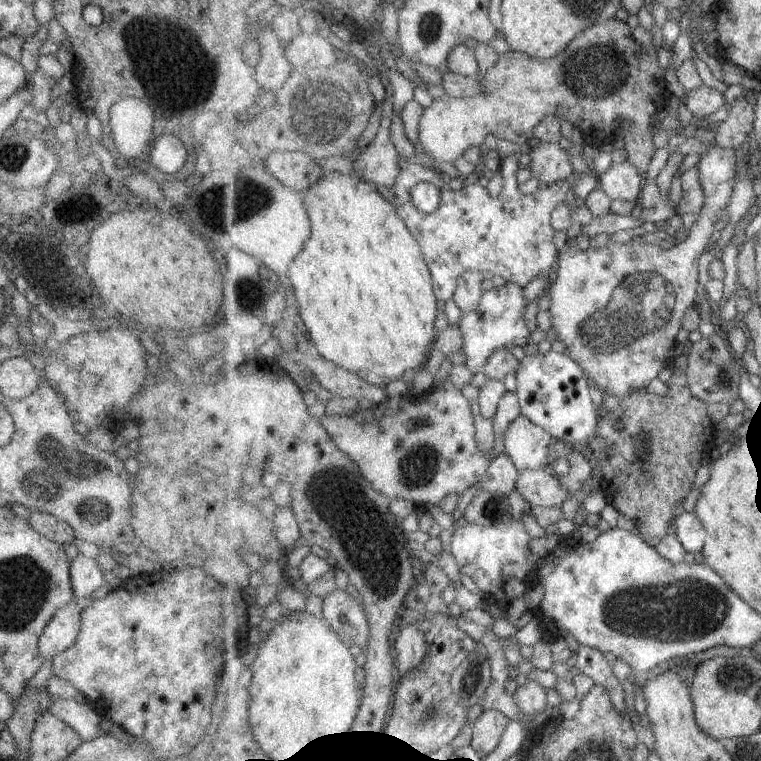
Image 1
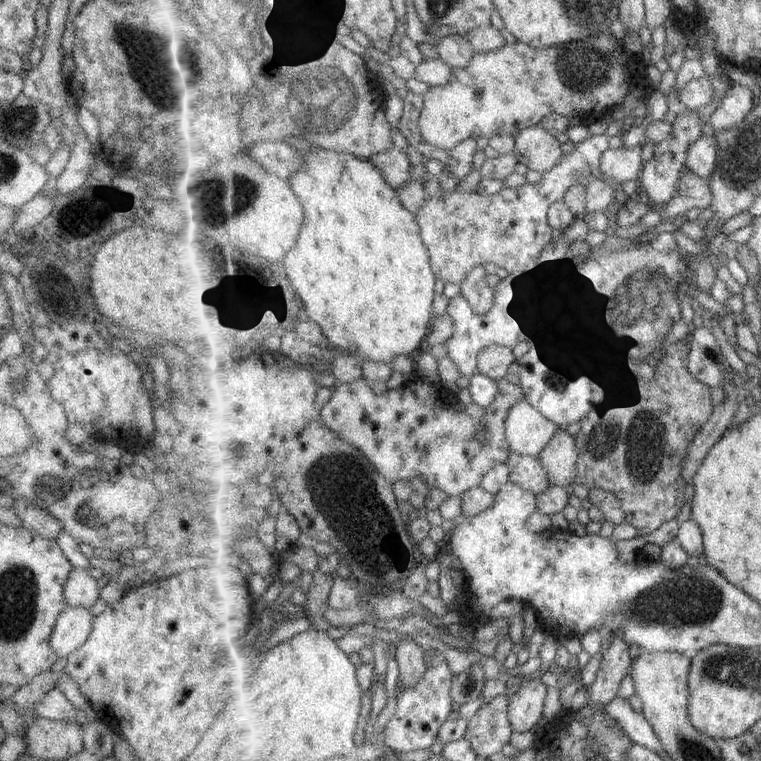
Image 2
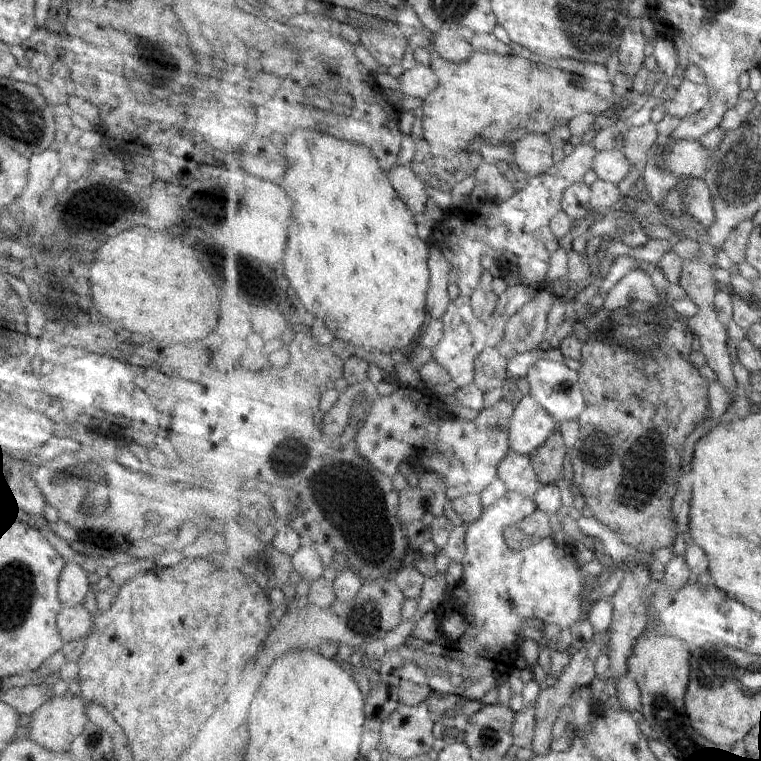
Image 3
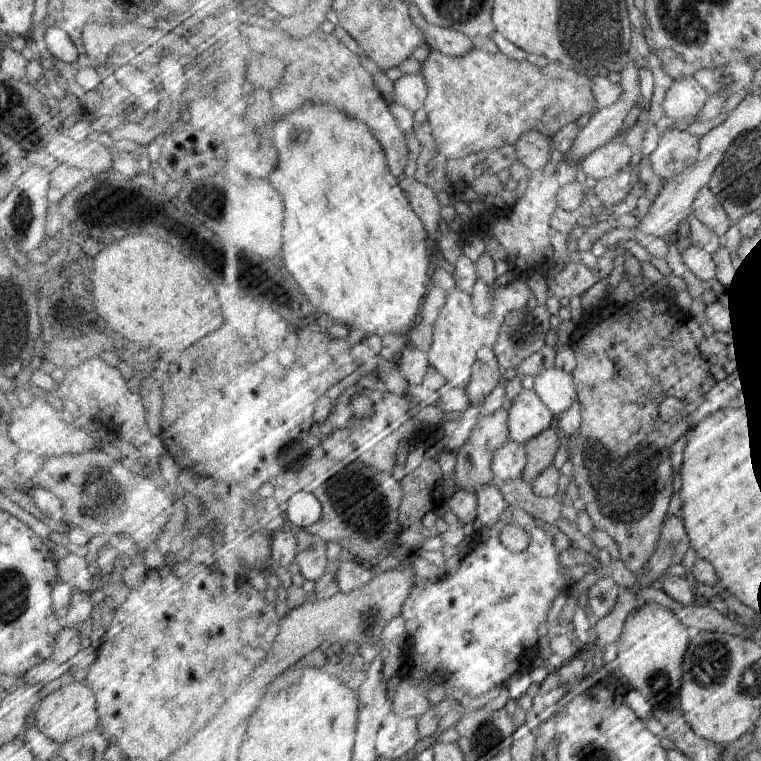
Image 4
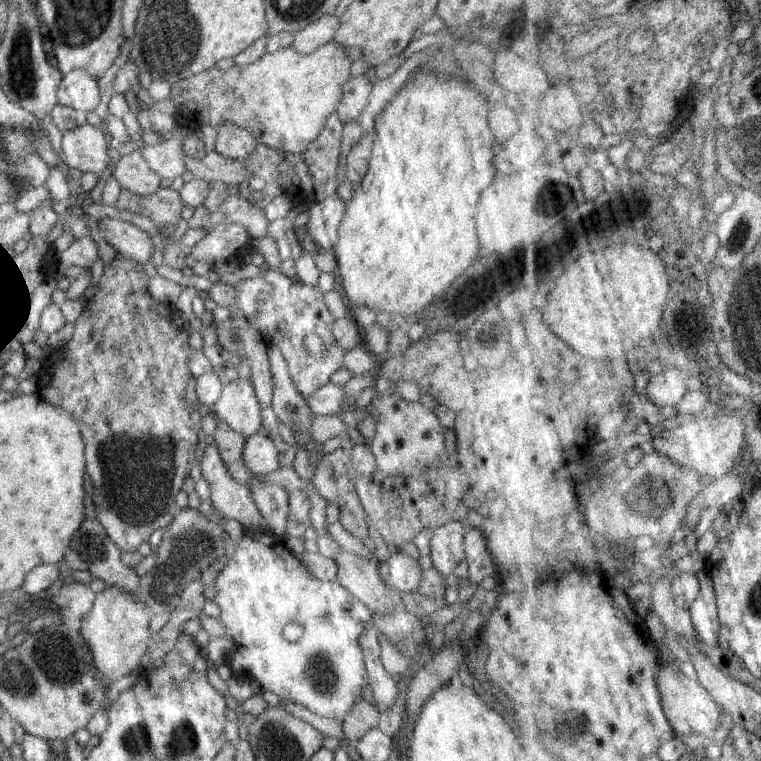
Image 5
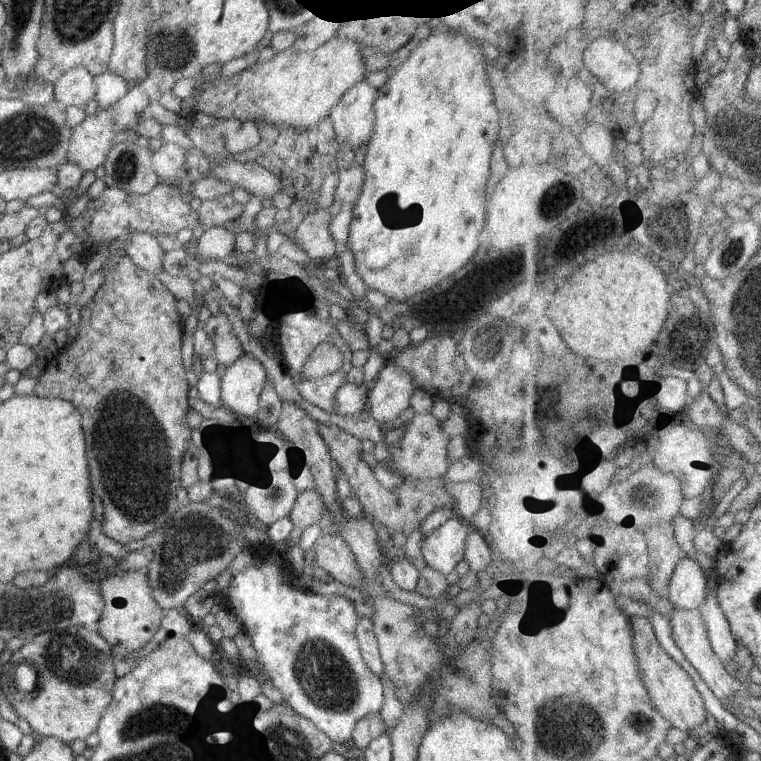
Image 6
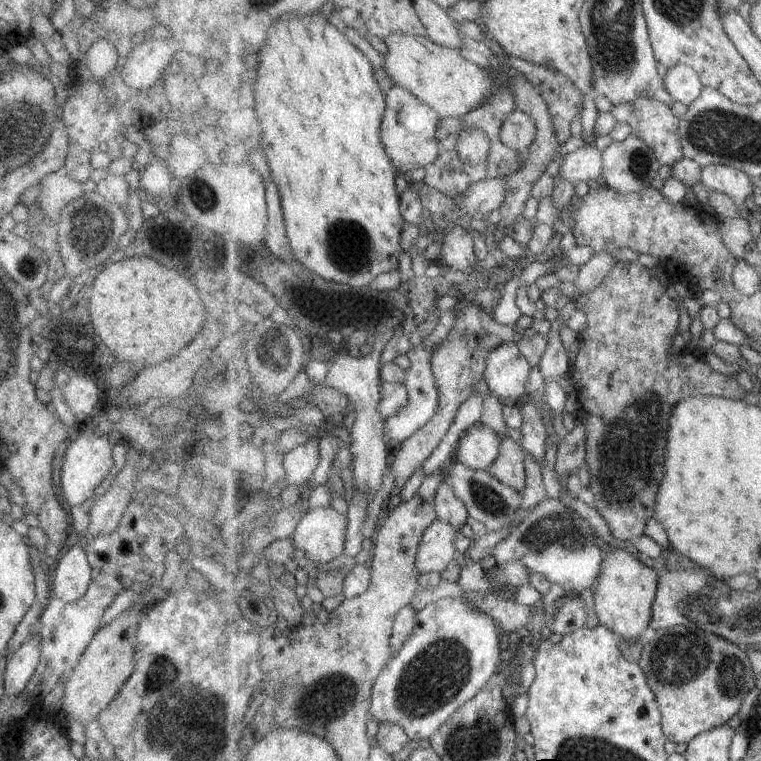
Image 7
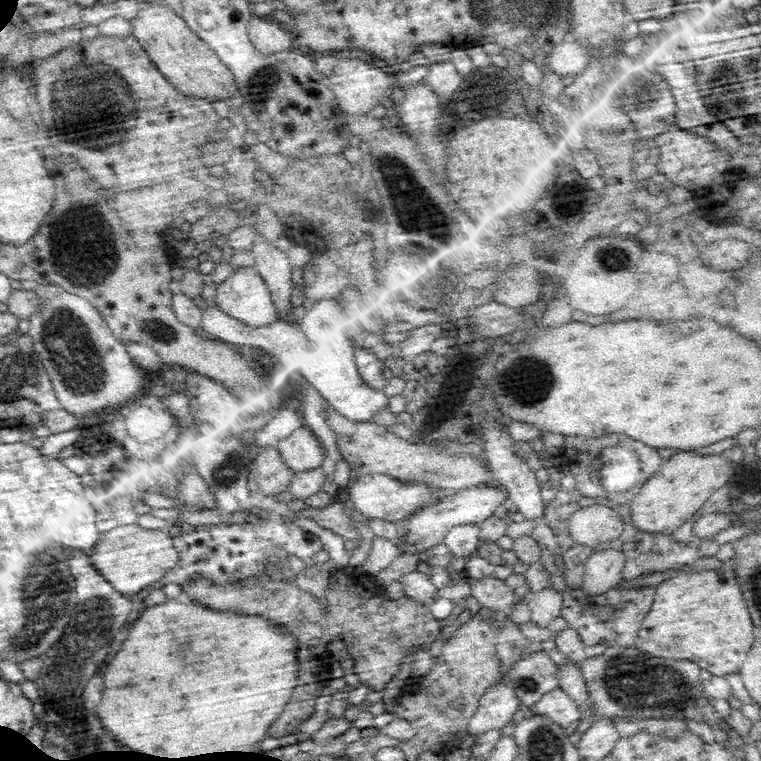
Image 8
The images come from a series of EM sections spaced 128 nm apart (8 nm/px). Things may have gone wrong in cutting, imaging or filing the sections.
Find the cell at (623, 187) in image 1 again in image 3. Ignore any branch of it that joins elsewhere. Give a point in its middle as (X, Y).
(613, 164)

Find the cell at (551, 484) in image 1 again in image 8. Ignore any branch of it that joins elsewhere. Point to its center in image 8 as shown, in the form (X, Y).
(300, 452)

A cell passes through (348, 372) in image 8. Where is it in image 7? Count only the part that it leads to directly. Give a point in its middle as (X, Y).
(424, 397)

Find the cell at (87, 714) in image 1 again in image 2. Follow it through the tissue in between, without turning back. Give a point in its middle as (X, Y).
(54, 706)

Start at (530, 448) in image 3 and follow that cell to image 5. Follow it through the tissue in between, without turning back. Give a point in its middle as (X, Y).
(237, 408)

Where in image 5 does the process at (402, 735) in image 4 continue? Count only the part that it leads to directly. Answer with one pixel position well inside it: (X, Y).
(372, 747)

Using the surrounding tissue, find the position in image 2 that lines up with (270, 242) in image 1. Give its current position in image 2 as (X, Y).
(269, 235)

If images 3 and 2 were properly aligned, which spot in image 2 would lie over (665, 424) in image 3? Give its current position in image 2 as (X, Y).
(664, 417)

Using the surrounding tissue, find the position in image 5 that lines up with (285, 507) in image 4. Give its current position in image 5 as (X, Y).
(475, 507)

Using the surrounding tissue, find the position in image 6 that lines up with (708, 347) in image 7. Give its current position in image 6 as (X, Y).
(52, 347)

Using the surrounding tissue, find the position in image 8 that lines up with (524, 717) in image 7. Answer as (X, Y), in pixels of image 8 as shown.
(15, 437)

